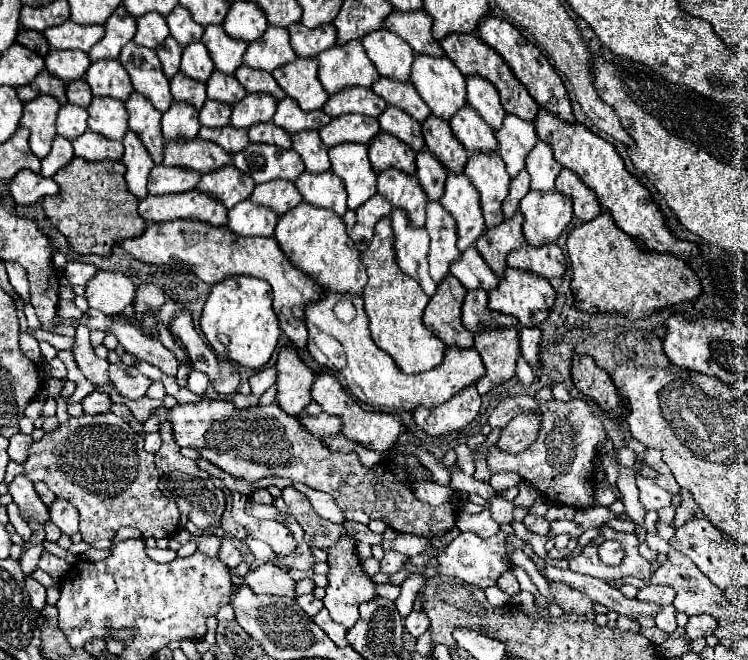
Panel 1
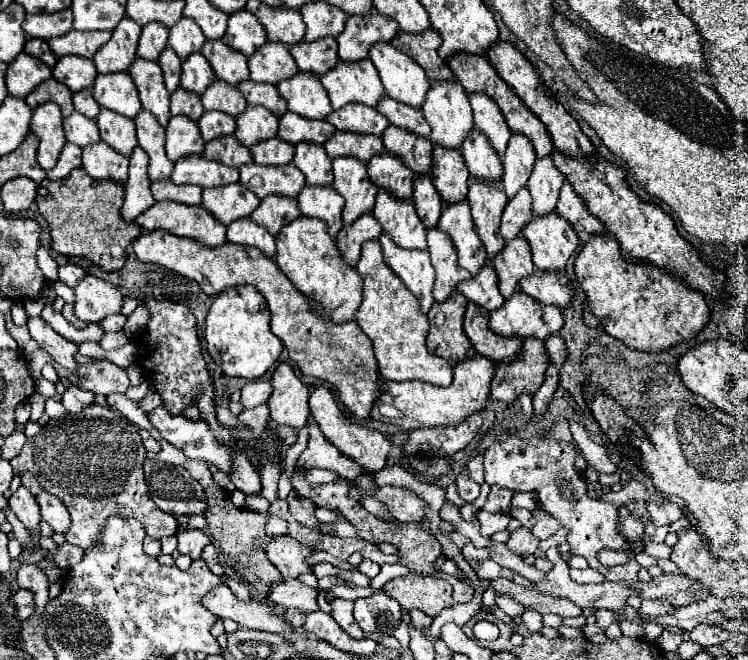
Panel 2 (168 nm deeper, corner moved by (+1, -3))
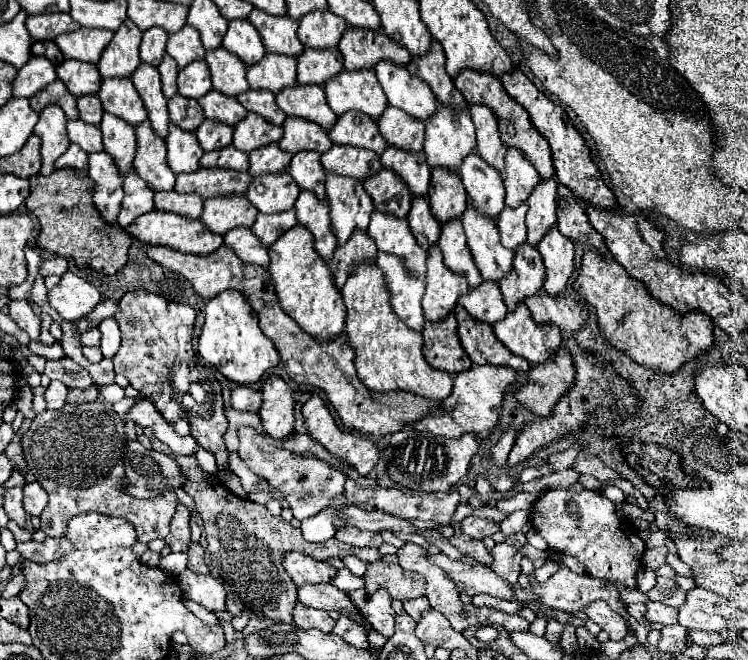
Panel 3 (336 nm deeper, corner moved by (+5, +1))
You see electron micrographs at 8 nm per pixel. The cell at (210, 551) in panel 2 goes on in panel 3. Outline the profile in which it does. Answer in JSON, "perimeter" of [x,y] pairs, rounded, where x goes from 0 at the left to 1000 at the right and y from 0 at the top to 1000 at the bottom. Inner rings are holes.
{"perimeter":[[[265,824],[251,827],[251,861],[265,870],[278,870],[278,858],[273,855],[273,833]]]}

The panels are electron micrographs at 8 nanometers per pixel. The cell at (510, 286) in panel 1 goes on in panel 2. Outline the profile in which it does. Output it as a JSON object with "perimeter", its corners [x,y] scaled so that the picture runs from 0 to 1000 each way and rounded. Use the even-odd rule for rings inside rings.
{"perimeter":[[[695,439],[674,458],[666,470],[655,473],[655,497],[668,509],[714,509],[733,512],[751,497],[751,473],[743,464],[725,464]]]}

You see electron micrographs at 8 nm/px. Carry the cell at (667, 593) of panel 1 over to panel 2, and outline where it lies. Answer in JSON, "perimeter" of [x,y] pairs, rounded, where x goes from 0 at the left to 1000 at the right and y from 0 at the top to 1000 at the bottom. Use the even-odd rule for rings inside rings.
{"perimeter":[[[858,909],[858,918],[856,918],[856,927],[864,930],[864,933],[890,933],[890,930],[898,930],[901,921],[893,915],[893,912],[880,912],[880,909]]]}

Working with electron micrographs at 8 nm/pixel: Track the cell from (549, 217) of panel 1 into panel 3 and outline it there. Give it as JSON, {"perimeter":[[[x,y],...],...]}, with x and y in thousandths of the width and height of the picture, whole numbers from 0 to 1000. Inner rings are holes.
{"perimeter":[[[738,345],[719,370],[719,382],[725,385],[730,403],[730,445],[751,448],[767,412],[767,367],[762,367],[762,361],[751,358],[743,345]]]}

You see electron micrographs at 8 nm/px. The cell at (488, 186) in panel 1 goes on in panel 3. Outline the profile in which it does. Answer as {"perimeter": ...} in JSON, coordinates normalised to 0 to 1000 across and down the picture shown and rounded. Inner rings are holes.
{"perimeter":[[[626,309],[618,327],[618,342],[626,361],[626,376],[644,421],[655,427],[668,427],[682,412],[687,382],[676,379],[668,370],[663,336],[655,336],[655,330],[644,330],[644,324],[636,321],[631,309]]]}

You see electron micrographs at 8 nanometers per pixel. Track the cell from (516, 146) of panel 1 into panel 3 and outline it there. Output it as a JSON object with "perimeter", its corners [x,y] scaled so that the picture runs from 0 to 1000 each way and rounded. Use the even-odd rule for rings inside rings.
{"perimeter":[[[679,224],[676,230],[676,258],[671,261],[671,267],[676,285],[676,312],[682,315],[701,309],[711,294],[714,279],[722,276],[714,252],[690,224]]]}

